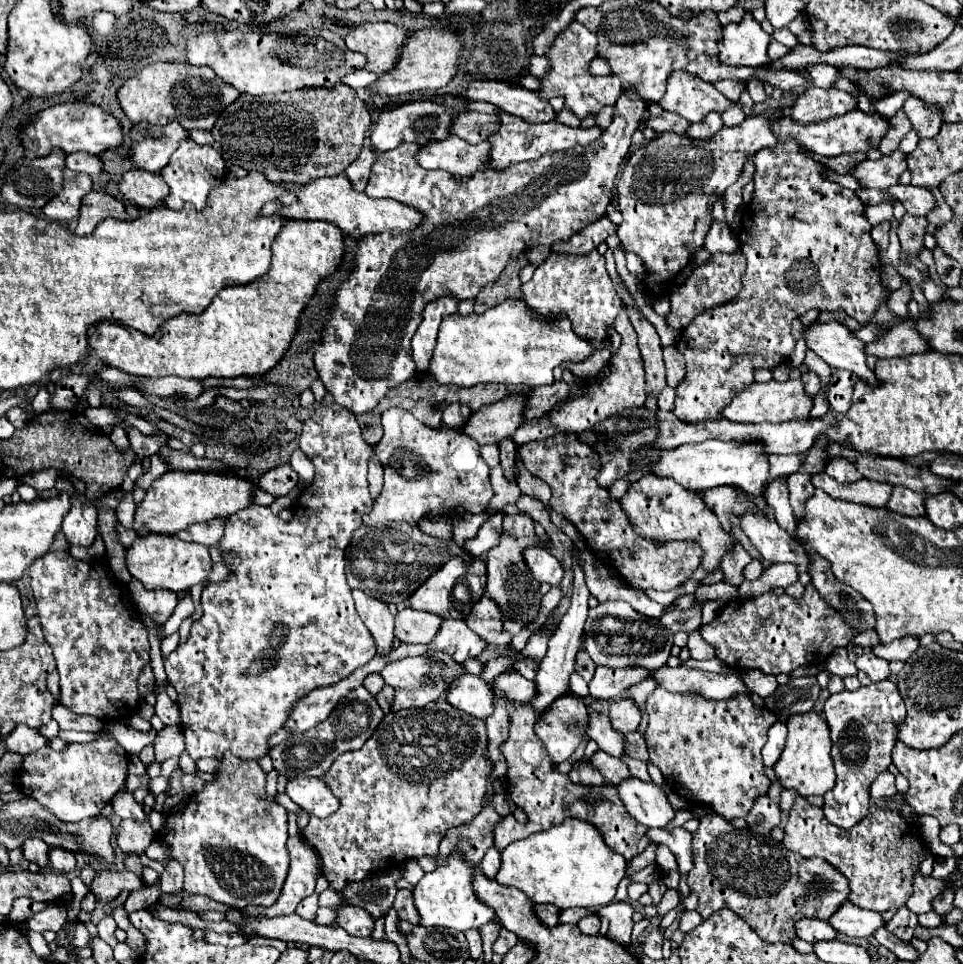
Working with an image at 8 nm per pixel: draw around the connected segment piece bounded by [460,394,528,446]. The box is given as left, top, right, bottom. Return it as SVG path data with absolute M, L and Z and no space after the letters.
M512 394L506 396L502 402L496 402L494 406L484 406L482 410L472 412L470 422L466 422L460 432L474 438L480 446L498 444L504 438L510 438L522 422L526 398L528 396L524 394Z

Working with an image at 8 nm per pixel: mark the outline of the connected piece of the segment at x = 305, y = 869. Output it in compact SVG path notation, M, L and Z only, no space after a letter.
M288 838L290 852L290 870L284 882L282 894L270 908L244 908L250 916L274 916L274 914L292 914L300 900L310 896L316 886L316 878L320 876L320 860L316 850L302 838Z

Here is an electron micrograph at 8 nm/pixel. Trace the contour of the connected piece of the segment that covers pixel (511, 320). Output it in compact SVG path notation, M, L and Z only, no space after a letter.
M506 300L484 314L452 314L442 318L436 348L428 374L440 384L476 386L480 382L496 382L504 386L546 386L552 384L552 370L564 362L582 362L594 348L576 336L568 318L554 324L538 322L528 314L522 300Z

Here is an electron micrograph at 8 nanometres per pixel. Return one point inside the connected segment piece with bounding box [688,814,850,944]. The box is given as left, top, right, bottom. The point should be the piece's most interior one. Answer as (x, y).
(770, 887)

